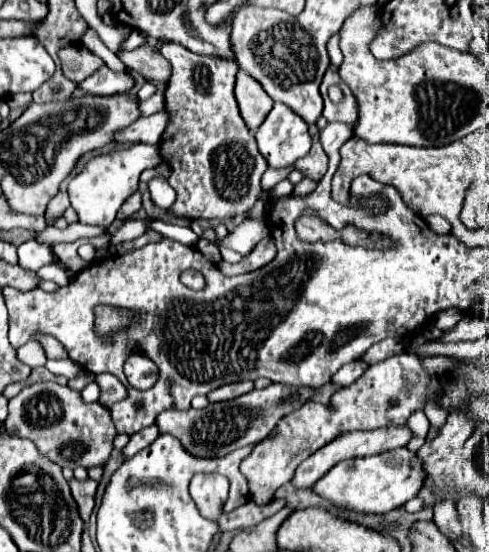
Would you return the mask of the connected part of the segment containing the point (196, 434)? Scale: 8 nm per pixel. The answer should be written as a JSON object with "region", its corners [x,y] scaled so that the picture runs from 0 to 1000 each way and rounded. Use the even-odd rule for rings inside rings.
{"region":[[[552,694],[540,705],[519,705],[507,716],[483,719],[458,730],[429,730],[421,741],[380,741],[380,745],[344,745],[323,752],[323,774],[331,784],[360,788],[380,817],[397,824],[466,824],[499,806],[536,799],[569,763],[613,741],[646,712],[642,701],[593,701],[581,694]]]}

